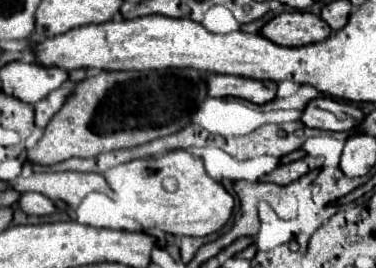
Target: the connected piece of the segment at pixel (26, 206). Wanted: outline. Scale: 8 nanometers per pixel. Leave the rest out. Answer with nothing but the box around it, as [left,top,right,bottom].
[19,193,55,215]

